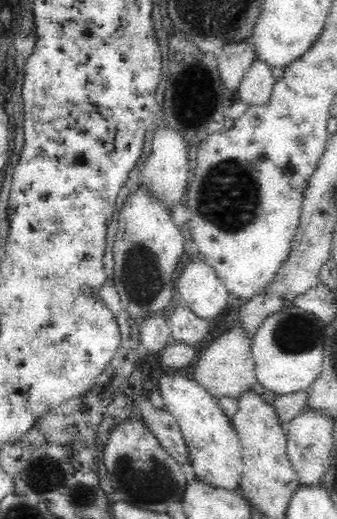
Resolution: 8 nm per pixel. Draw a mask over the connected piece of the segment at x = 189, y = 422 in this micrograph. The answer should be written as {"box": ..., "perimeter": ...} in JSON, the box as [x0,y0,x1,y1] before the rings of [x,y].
{"box":[159,372,244,491],"perimeter":[[[180,372],[177,374],[163,373],[159,378],[159,389],[164,401],[163,409],[167,410],[169,414],[173,414],[179,422],[188,449],[188,461],[195,471],[196,479],[211,487],[221,488],[225,491],[238,491],[244,469],[241,455],[242,445],[231,420],[223,413],[217,400],[201,389],[195,380],[184,377]]]}

